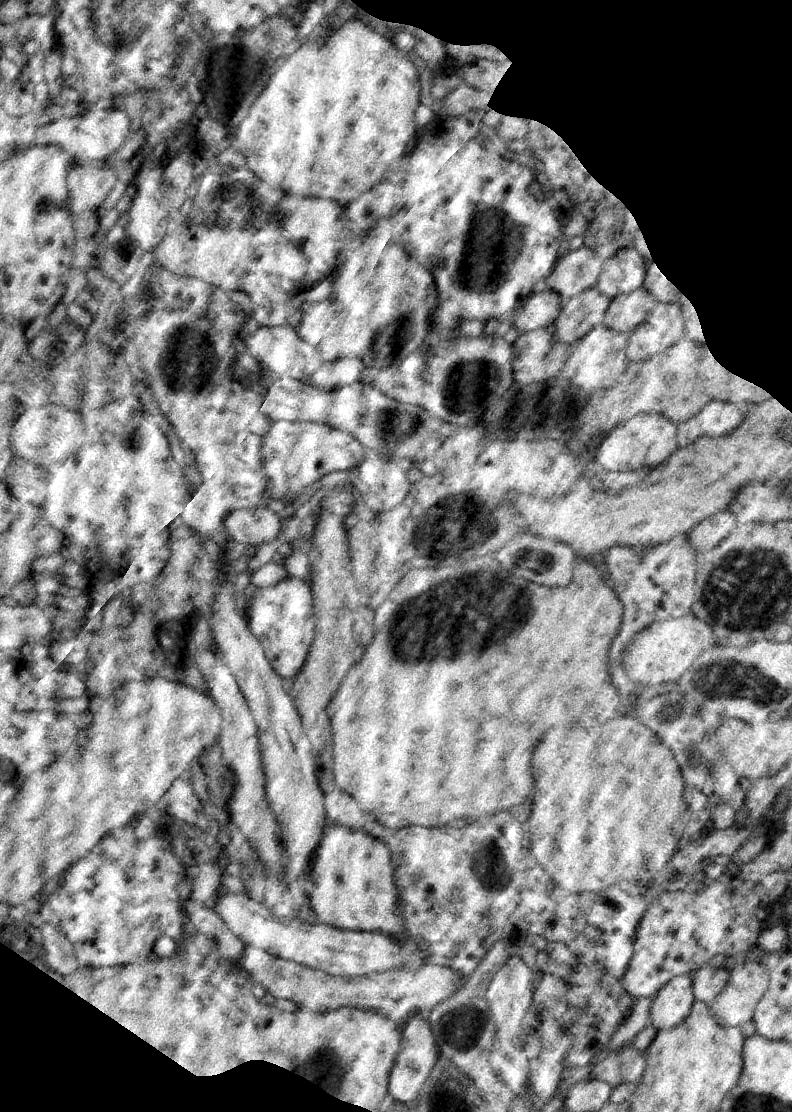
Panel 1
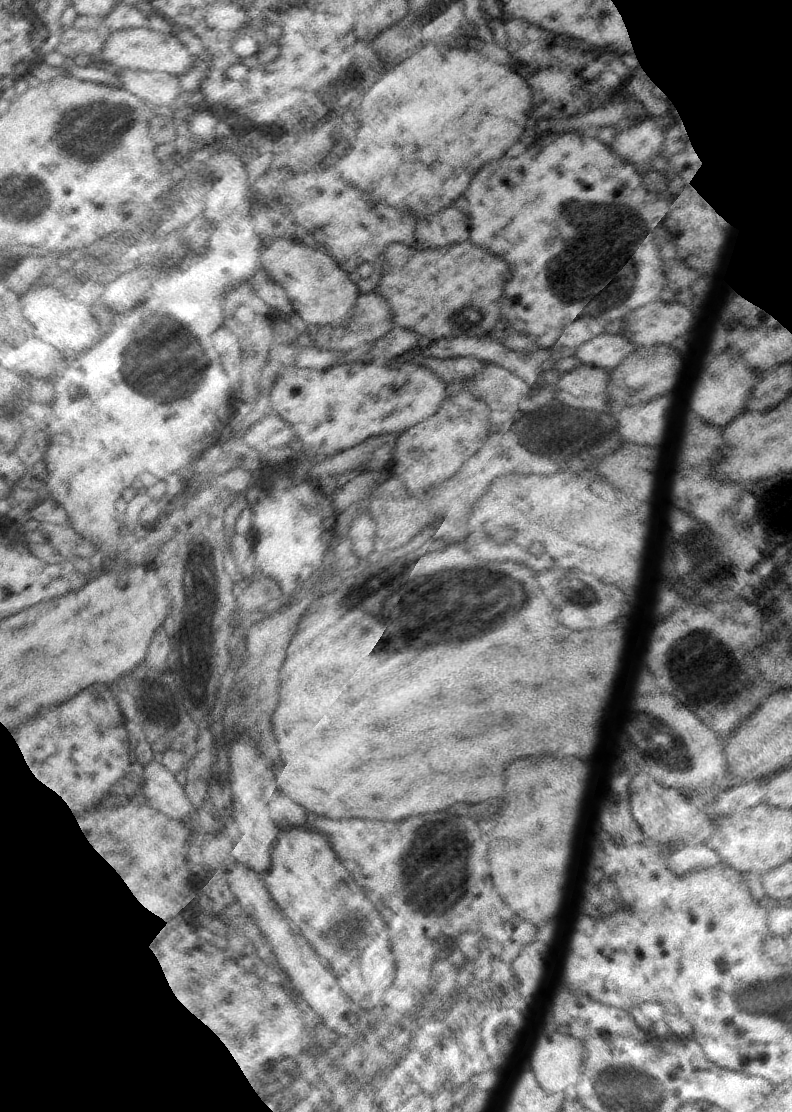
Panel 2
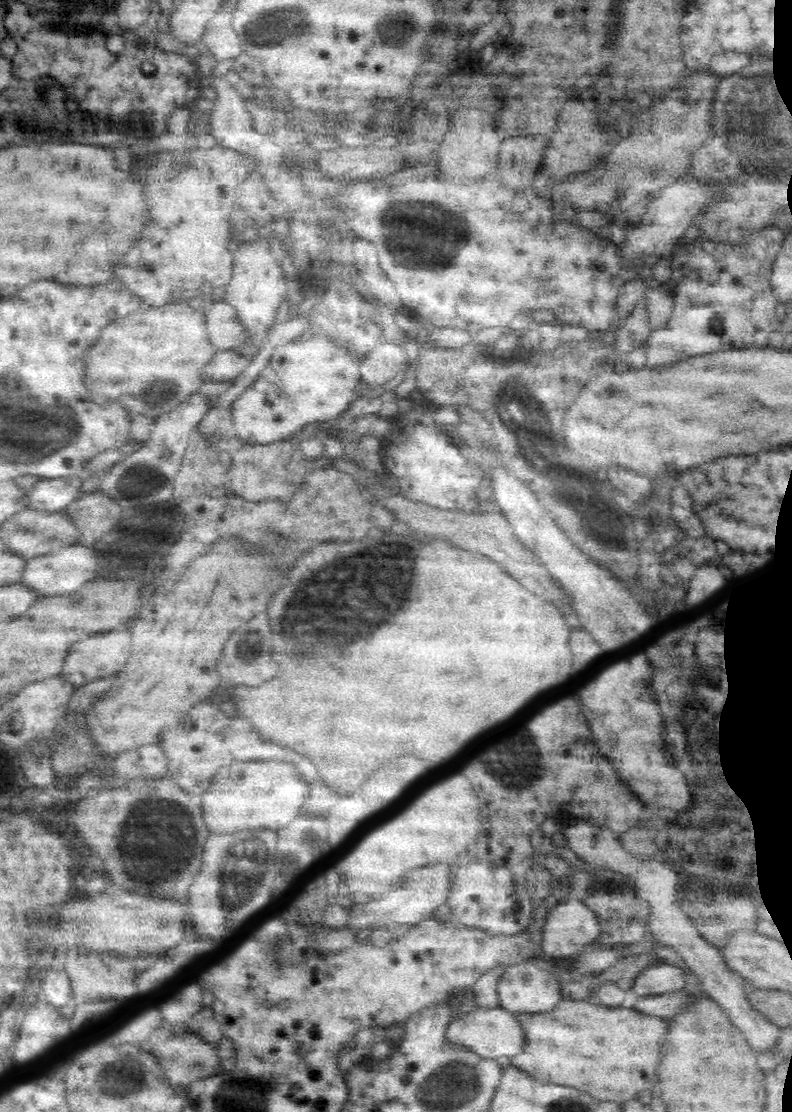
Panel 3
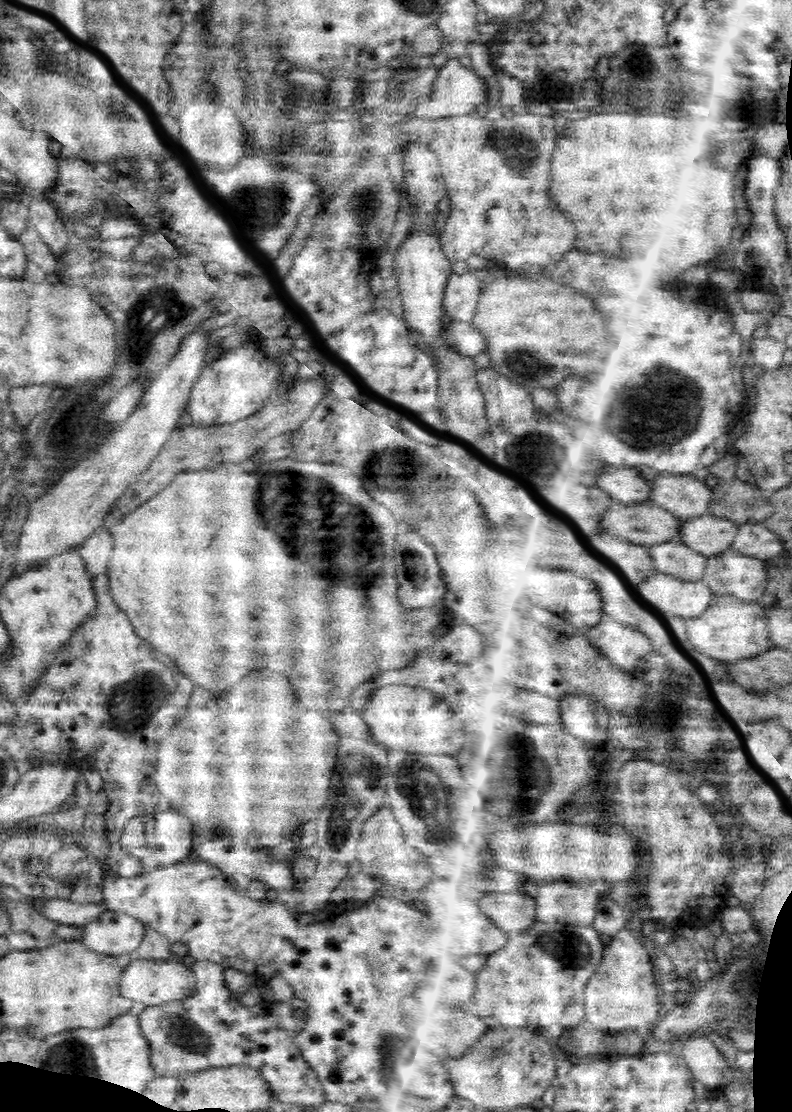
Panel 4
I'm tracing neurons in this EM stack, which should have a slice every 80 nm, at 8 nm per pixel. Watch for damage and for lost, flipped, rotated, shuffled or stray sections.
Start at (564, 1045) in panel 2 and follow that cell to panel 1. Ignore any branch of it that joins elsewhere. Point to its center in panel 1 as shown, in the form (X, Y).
(734, 1005)

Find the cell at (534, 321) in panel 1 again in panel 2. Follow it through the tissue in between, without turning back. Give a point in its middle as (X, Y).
(602, 353)

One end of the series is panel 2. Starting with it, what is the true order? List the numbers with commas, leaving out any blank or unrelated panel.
2, 3, 4, 1

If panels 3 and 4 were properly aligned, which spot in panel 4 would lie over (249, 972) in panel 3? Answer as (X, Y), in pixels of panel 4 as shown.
(383, 926)

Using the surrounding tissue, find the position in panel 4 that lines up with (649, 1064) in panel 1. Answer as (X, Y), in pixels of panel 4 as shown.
(59, 951)

